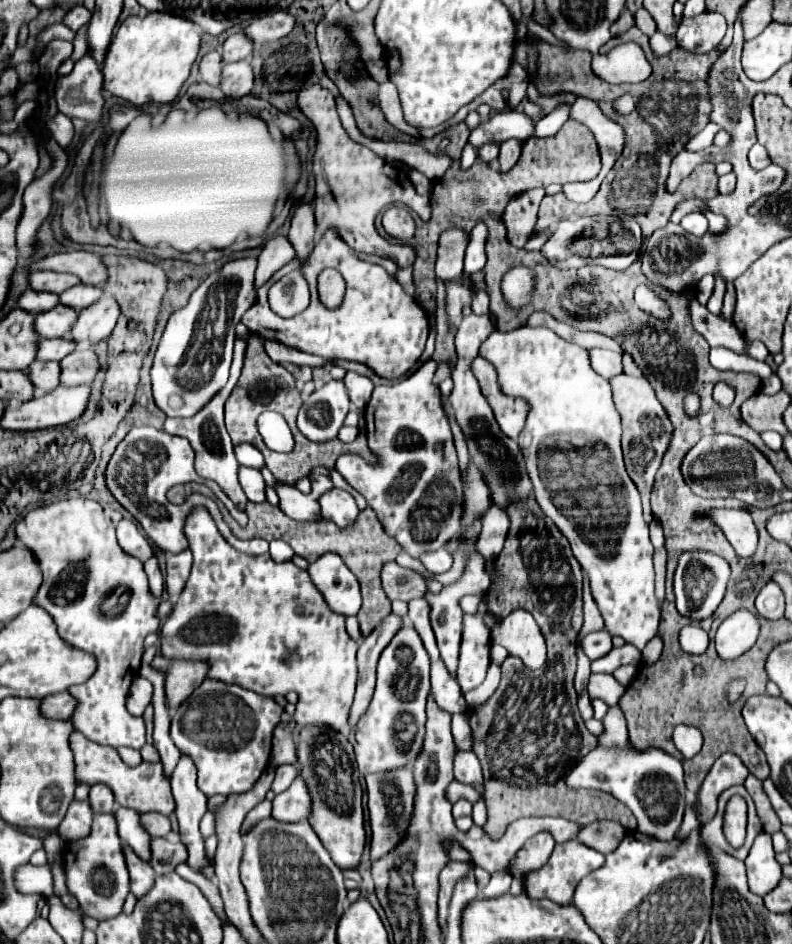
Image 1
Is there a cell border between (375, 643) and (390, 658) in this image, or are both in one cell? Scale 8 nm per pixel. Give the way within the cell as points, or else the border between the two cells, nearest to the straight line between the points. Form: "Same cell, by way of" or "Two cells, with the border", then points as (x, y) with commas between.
Two cells, with the border (368, 708), (376, 687), (378, 660), (381, 653), (390, 646), (390, 642), (392, 642), (397, 631), (400, 630), (404, 620)

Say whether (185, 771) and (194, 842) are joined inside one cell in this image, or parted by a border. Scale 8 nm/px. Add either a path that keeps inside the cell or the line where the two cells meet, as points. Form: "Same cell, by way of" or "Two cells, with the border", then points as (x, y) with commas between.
Same cell, by way of (188, 826)

